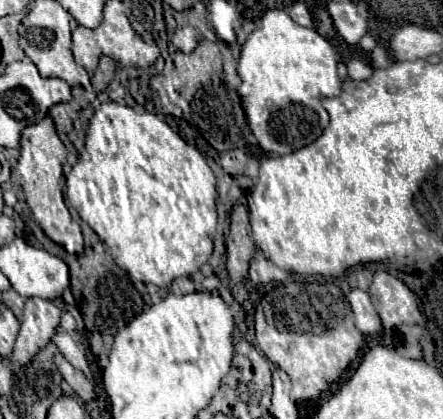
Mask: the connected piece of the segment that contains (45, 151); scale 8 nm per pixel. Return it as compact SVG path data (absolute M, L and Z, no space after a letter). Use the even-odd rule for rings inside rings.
M44 117L44 121L30 125L24 129L20 139L20 159L16 165L16 171L20 175L20 184L26 195L26 203L32 211L34 221L42 227L42 231L58 245L70 254L80 255L84 251L82 233L76 221L72 221L70 211L64 203L62 163L66 159L66 147L56 135L54 123L50 117Z

